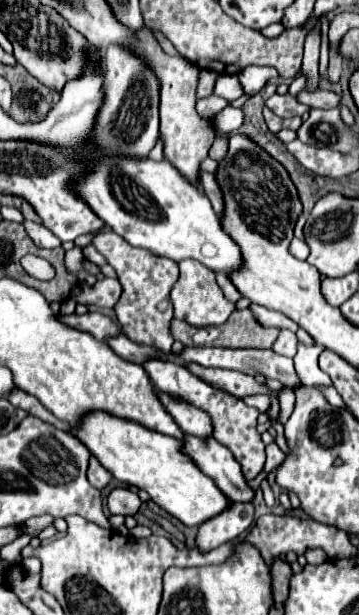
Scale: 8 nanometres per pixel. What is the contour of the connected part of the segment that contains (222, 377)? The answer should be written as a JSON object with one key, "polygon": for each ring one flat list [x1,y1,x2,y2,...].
{"polygon":[[191,363,187,367,193,375,197,375,199,379,213,383,217,387,223,387,225,391,229,391,235,397,245,397,245,395,275,395,279,397,279,391,271,391,265,383,257,383,255,377,245,375,241,371,229,371,229,369,205,369,201,365]]}

